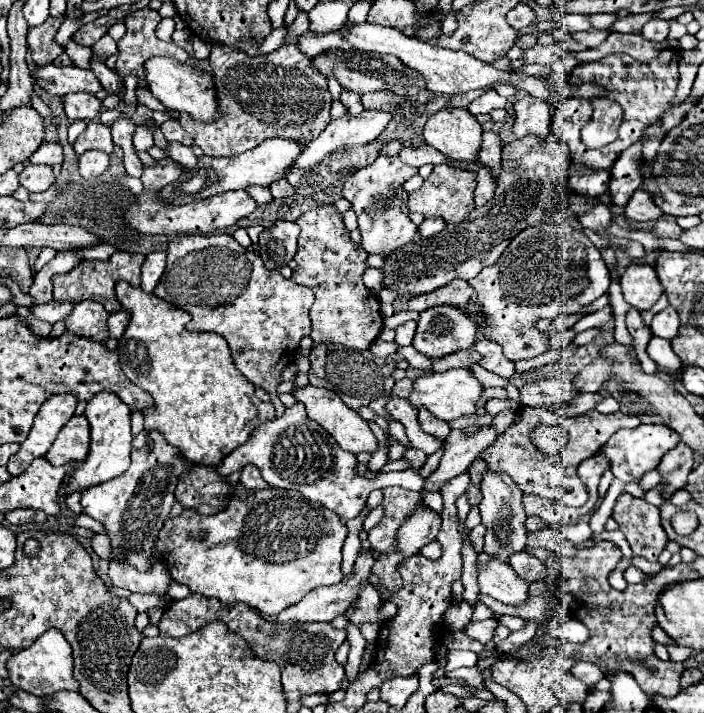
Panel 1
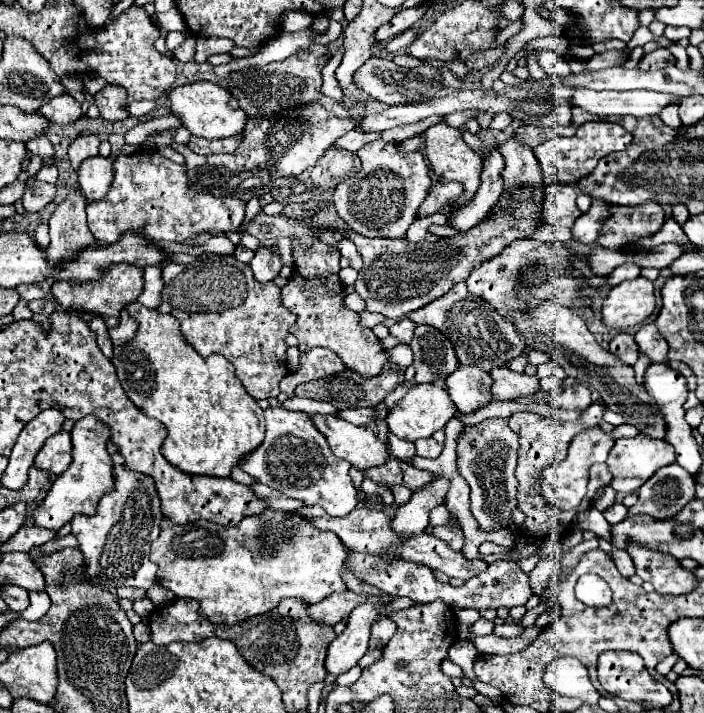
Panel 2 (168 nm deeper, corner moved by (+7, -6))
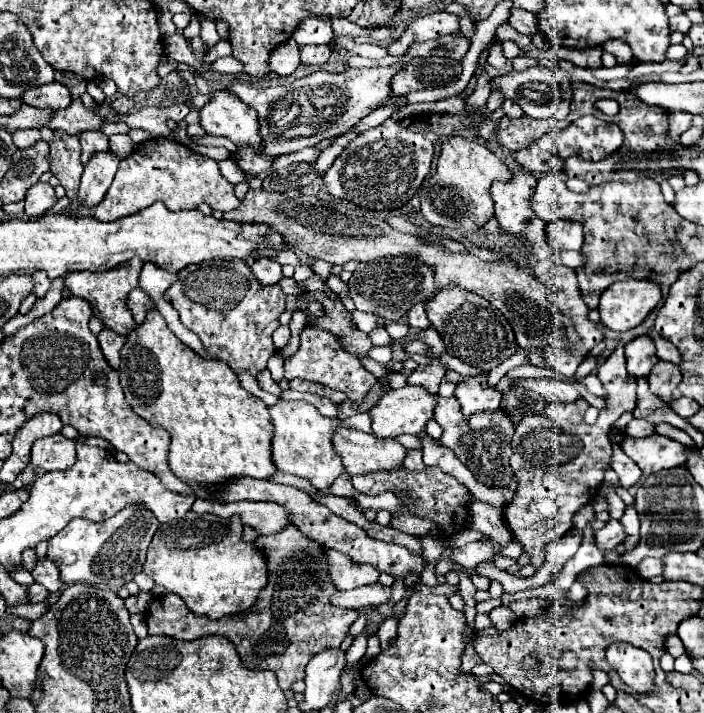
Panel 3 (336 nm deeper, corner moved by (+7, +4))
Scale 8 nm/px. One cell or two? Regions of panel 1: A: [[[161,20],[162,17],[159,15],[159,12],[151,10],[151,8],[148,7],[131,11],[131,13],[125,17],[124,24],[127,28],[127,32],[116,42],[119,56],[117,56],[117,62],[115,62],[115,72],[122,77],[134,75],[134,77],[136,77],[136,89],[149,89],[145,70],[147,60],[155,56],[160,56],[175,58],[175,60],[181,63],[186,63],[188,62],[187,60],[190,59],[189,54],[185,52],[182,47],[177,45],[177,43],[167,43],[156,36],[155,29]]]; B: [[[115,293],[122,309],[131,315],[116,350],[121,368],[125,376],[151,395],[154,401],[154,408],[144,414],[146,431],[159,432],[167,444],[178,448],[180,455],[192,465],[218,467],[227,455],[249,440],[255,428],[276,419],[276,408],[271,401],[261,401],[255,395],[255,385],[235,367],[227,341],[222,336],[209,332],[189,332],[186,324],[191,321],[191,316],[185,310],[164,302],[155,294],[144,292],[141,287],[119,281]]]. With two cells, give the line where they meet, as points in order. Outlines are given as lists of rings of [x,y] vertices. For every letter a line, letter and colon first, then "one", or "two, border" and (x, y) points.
A: one
B: one

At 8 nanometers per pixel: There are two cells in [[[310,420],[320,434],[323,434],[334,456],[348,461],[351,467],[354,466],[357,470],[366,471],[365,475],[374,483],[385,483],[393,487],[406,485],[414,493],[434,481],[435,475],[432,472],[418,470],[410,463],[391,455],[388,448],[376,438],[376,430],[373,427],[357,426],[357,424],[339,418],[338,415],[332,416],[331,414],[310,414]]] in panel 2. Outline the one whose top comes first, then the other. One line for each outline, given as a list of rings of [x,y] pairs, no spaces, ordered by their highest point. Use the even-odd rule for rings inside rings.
[[[310,414],[310,420],[323,434],[334,456],[348,461],[357,470],[384,465],[390,455],[388,448],[376,438],[373,427],[357,426],[331,414]]]
[[[391,454],[384,465],[368,469],[365,475],[374,483],[385,483],[393,487],[395,485],[406,485],[413,493],[429,484],[429,482],[433,482],[435,478],[432,472],[418,470],[410,463],[403,462]]]

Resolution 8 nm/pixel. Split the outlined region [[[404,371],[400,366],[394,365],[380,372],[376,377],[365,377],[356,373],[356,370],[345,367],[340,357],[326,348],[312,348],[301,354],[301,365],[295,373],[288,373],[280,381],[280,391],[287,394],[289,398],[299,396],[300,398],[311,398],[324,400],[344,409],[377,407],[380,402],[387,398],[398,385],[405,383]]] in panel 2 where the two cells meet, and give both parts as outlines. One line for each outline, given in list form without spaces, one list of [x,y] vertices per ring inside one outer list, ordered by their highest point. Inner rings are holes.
[[[312,348],[301,354],[301,365],[295,373],[288,373],[280,381],[280,391],[289,398],[295,395],[296,386],[302,383],[315,381],[317,378],[333,377],[343,373],[345,365],[340,357],[326,348]]]
[[[394,365],[380,372],[376,377],[365,377],[356,373],[356,370],[345,367],[343,373],[337,373],[333,377],[317,378],[315,381],[299,384],[295,389],[295,396],[300,398],[311,398],[314,400],[324,400],[338,407],[340,411],[344,409],[377,407],[380,402],[387,398],[398,385],[405,383],[404,371],[400,366]]]

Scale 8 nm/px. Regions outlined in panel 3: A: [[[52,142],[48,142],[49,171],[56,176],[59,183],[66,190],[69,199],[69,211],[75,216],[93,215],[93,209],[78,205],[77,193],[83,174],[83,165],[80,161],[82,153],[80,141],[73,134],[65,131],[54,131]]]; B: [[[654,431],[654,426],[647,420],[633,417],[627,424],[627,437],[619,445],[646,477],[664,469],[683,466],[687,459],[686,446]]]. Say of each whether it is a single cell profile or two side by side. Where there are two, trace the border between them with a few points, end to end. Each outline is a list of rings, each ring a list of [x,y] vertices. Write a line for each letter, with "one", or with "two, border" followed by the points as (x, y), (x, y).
A: one
B: two, border (655, 434), (642, 437), (627, 435)

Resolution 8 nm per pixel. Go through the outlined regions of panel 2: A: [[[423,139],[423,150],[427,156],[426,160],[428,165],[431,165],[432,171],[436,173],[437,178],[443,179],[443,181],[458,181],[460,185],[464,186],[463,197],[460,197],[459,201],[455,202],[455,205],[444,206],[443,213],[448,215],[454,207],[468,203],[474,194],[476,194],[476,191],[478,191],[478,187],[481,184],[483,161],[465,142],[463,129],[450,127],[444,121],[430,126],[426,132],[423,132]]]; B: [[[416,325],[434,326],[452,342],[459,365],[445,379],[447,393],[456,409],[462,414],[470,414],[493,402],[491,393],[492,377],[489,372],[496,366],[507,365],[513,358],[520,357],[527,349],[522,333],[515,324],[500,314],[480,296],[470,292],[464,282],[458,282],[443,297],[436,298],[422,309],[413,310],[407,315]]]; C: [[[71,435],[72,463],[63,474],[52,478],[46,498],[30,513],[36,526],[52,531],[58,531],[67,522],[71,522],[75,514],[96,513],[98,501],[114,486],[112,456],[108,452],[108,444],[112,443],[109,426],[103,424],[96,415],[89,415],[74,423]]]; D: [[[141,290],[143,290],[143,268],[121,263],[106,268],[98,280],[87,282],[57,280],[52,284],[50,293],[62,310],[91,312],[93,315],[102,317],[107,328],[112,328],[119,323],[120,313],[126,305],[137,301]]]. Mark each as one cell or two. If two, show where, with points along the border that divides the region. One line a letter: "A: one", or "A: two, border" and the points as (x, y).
A: one
B: two, border (459, 363), (476, 365), (488, 372)
C: one
D: one

